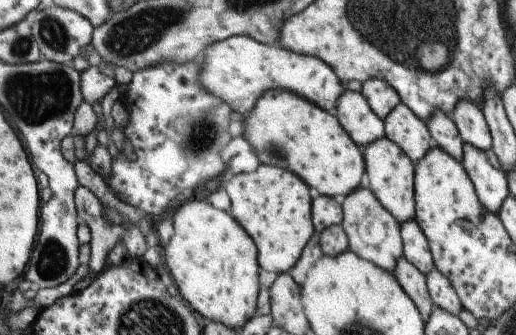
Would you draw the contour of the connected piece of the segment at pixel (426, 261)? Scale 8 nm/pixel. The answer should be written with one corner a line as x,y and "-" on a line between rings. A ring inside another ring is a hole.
415,219
401,224
402,254
424,276
434,267
427,239

